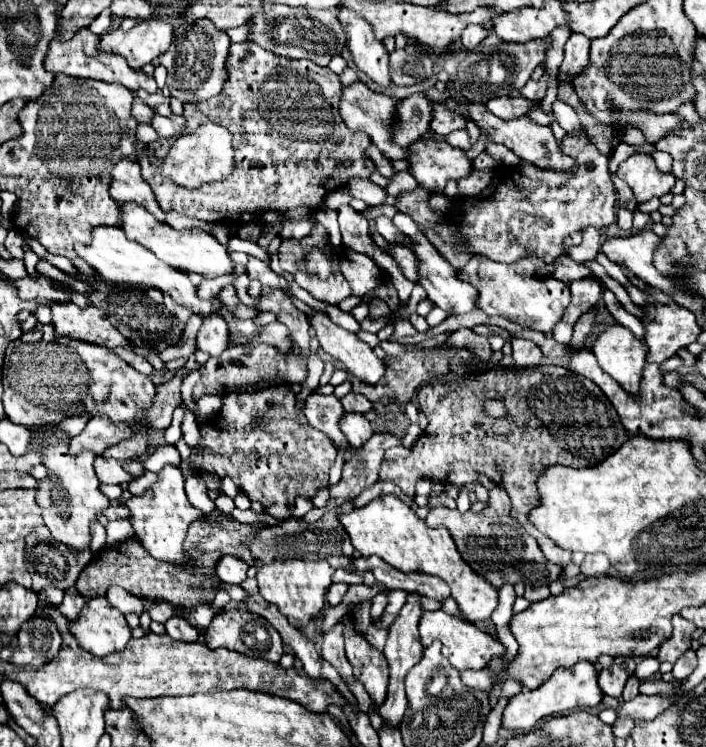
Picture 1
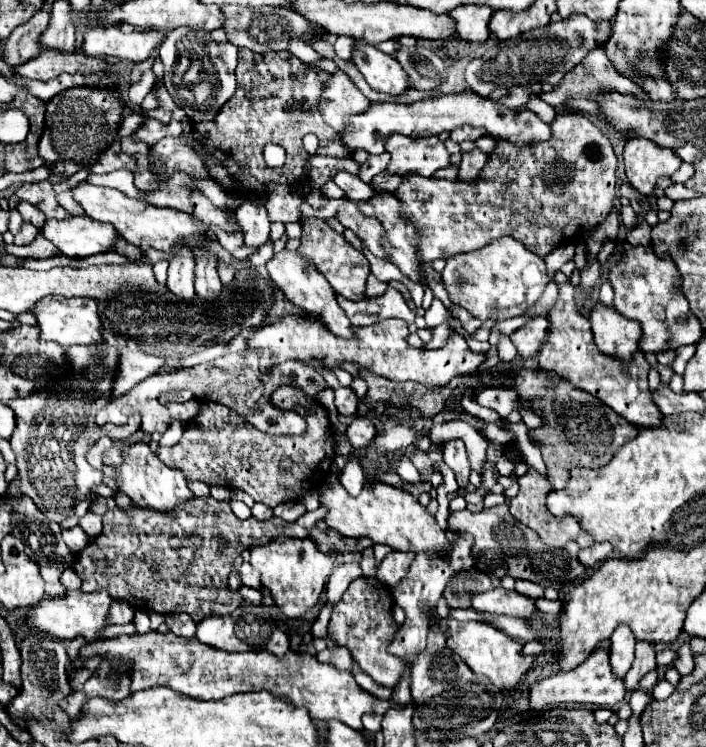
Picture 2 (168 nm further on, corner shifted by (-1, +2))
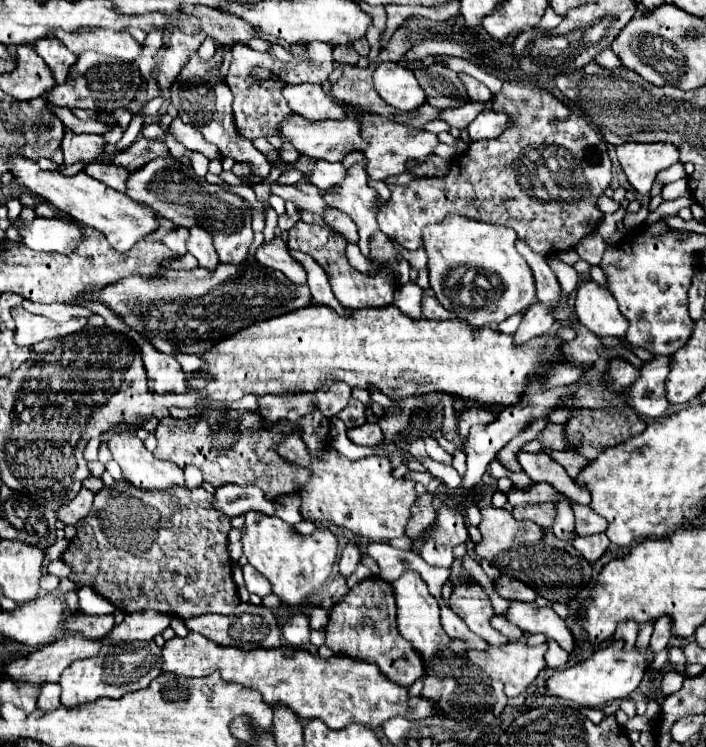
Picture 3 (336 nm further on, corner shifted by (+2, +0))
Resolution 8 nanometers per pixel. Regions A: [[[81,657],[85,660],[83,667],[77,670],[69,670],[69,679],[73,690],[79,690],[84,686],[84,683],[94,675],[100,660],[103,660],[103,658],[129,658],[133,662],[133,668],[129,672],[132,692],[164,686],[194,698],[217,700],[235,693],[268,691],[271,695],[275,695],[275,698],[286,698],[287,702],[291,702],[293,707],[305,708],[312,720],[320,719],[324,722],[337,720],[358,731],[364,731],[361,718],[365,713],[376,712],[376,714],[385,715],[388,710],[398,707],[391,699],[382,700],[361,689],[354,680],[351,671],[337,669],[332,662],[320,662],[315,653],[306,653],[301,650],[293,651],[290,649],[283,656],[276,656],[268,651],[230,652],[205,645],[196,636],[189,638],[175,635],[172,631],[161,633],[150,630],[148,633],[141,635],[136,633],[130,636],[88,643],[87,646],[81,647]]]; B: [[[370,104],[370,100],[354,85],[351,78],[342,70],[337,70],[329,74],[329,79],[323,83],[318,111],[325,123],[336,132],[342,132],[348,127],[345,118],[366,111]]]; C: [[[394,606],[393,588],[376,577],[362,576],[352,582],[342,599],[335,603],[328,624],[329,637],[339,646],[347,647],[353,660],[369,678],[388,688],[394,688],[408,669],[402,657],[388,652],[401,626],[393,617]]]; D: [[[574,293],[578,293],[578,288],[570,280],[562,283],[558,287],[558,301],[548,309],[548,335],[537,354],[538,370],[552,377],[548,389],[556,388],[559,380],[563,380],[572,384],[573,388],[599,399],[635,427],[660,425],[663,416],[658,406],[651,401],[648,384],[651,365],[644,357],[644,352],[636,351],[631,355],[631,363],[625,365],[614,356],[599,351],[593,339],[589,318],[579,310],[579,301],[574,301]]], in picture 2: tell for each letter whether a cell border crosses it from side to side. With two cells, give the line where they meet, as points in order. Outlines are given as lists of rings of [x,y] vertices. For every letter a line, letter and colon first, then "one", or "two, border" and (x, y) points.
A: one
B: one
C: one
D: one

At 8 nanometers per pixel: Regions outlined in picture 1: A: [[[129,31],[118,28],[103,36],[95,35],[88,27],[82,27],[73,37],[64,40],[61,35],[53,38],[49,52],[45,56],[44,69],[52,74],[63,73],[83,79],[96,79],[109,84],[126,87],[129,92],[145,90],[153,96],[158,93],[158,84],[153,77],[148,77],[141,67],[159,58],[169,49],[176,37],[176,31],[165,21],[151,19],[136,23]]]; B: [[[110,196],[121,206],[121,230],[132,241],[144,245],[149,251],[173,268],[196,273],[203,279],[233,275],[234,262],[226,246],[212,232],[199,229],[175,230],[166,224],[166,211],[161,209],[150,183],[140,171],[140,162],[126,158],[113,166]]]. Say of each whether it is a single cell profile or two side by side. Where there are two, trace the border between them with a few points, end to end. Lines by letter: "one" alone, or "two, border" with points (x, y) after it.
A: two, border (100, 36), (99, 47), (101, 49), (121, 55), (132, 68), (140, 70)
B: two, border (121, 206), (125, 202), (136, 202), (159, 221), (165, 223)

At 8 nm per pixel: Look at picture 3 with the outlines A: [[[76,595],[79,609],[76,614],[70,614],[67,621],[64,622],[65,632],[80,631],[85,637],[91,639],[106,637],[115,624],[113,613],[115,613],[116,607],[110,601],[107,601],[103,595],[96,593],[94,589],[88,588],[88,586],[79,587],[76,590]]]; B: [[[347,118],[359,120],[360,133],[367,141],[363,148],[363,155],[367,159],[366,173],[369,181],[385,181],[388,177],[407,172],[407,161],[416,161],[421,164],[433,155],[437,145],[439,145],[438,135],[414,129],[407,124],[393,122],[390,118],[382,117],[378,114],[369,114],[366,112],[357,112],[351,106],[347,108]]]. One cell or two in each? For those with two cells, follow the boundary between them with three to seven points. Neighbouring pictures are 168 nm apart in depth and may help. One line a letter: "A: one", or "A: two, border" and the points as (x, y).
A: two, border (77, 613), (81, 612), (89, 615), (112, 614)
B: one

